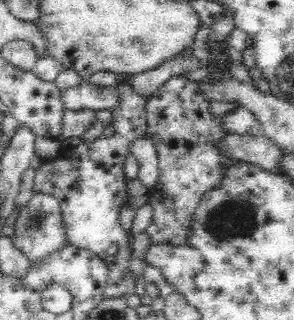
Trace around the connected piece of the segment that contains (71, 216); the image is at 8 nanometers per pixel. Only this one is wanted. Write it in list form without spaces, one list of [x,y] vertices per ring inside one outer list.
[[[122,82],[119,87],[121,100],[119,106],[112,110],[112,121],[105,127],[103,134],[94,142],[84,142],[76,147],[64,148],[63,153],[55,158],[49,158],[41,162],[41,167],[36,170],[33,190],[36,193],[47,193],[59,199],[62,208],[62,219],[65,227],[66,239],[69,243],[90,250],[98,254],[108,266],[108,281],[104,290],[104,298],[127,299],[135,294],[136,281],[129,271],[131,260],[131,248],[129,248],[129,231],[123,230],[119,223],[119,210],[123,204],[127,204],[127,181],[124,173],[124,162],[130,153],[130,145],[148,132],[148,120],[146,115],[147,99],[140,97],[131,85]]]

